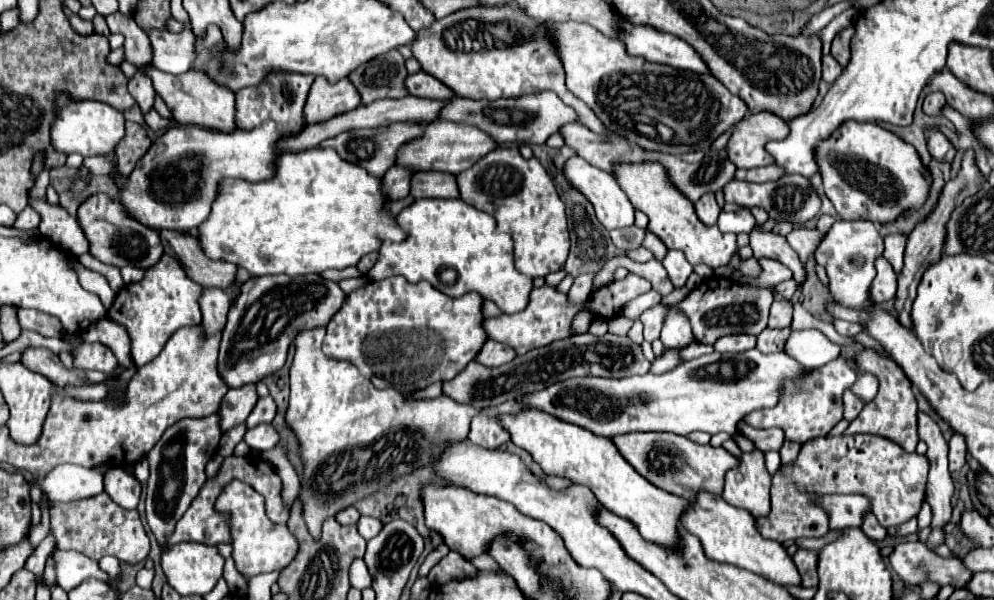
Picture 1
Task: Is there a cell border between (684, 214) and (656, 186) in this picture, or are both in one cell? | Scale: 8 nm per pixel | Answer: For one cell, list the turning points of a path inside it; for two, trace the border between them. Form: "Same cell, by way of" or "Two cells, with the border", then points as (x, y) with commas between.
Same cell, by way of (671, 202)

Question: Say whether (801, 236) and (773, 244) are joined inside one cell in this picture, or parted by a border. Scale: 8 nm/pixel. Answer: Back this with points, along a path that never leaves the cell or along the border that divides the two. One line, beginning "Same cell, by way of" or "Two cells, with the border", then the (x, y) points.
Two cells, with the border (786, 237), (790, 247), (796, 251), (800, 261), (803, 263), (803, 268), (805, 268)

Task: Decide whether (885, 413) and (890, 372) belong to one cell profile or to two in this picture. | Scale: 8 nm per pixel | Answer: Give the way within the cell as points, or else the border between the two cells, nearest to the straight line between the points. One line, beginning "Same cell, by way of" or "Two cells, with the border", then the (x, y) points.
Same cell, by way of (880, 398), (890, 390)

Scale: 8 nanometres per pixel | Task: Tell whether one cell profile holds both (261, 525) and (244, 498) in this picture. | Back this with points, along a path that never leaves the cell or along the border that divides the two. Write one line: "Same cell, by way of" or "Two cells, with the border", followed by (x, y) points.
Same cell, by way of (249, 513)

